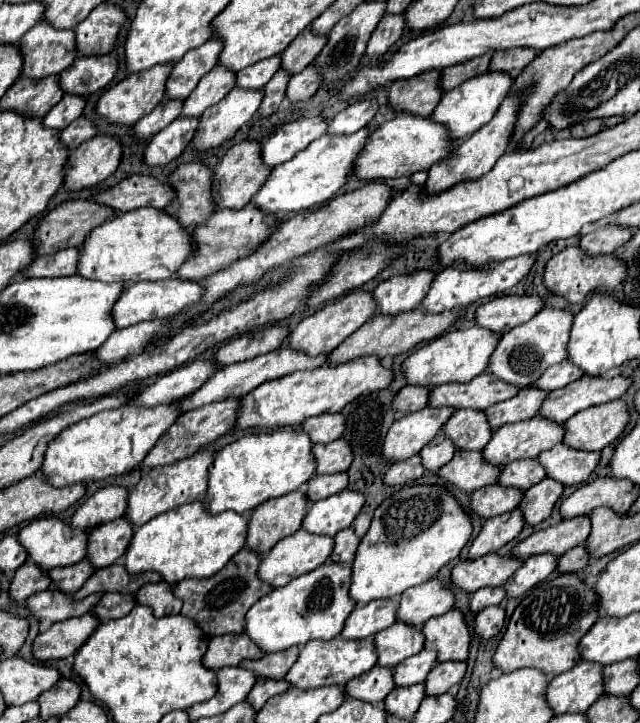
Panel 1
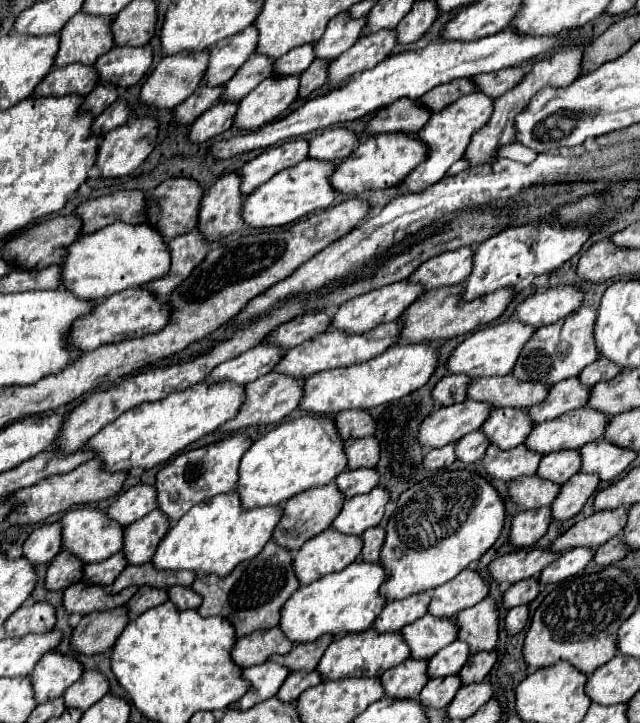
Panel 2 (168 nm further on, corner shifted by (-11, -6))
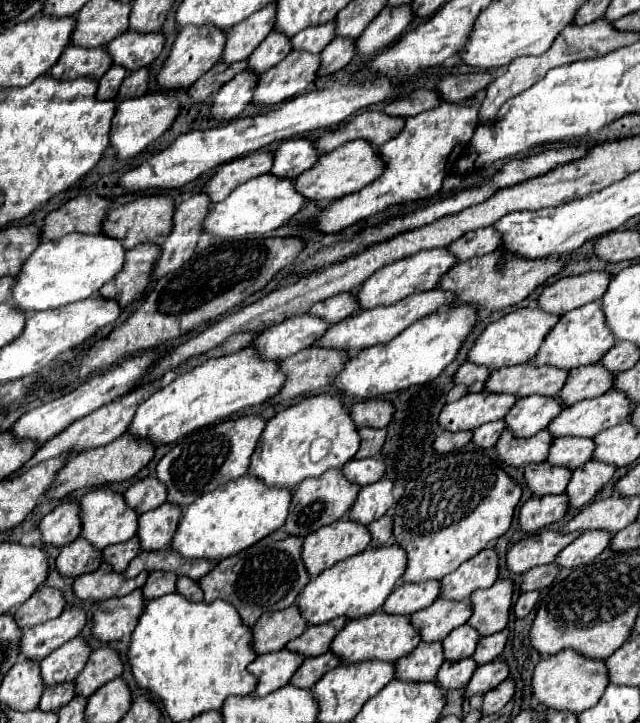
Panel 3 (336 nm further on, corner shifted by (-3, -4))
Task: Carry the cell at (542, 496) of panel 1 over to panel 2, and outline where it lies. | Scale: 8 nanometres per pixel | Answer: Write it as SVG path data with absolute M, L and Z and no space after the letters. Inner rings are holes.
M578 472L576 476L572 476L566 484L562 484L562 490L552 504L552 518L554 520L574 518L584 508L586 500L596 492L598 484L600 478L594 474Z

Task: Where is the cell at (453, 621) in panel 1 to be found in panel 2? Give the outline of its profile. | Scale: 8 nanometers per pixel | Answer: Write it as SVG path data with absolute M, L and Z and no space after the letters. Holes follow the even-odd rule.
M486 596L476 606L462 610L456 616L456 622L460 626L458 640L468 642L472 654L478 650L492 650L496 646L500 612L496 602L490 596Z

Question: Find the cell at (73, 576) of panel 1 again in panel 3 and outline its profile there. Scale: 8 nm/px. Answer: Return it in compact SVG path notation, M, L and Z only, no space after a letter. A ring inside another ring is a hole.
M130 538L128 542L124 544L116 544L116 546L108 546L102 550L102 562L112 566L112 570L116 572L122 572L130 560L138 554L140 550L140 544L138 544L138 538Z

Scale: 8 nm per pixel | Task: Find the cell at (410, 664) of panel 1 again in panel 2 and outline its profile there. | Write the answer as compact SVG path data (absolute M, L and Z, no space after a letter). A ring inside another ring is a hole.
M454 640L446 648L442 648L436 656L430 658L430 666L428 666L430 678L442 678L442 676L458 674L460 668L466 664L468 656L470 656L468 644L464 644L462 640Z

